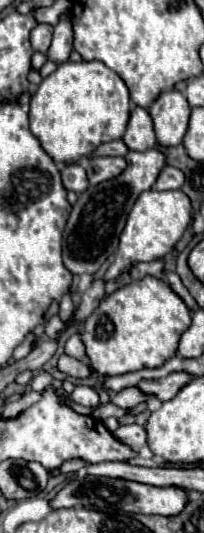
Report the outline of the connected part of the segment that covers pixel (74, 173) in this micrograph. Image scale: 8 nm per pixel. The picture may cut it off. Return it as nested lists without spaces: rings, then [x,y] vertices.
[[[67,164],[65,166],[65,170],[61,172],[61,176],[63,176],[63,186],[67,188],[67,190],[73,190],[73,192],[83,192],[87,186],[89,186],[89,182],[87,182],[87,174],[85,174],[85,170],[79,166],[79,164]]]

